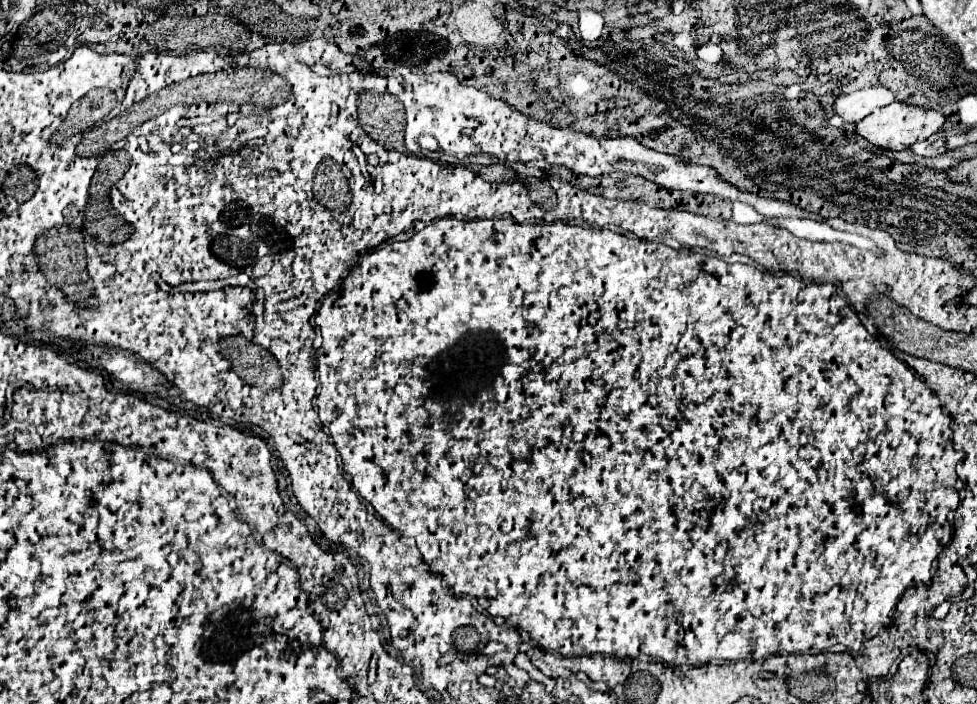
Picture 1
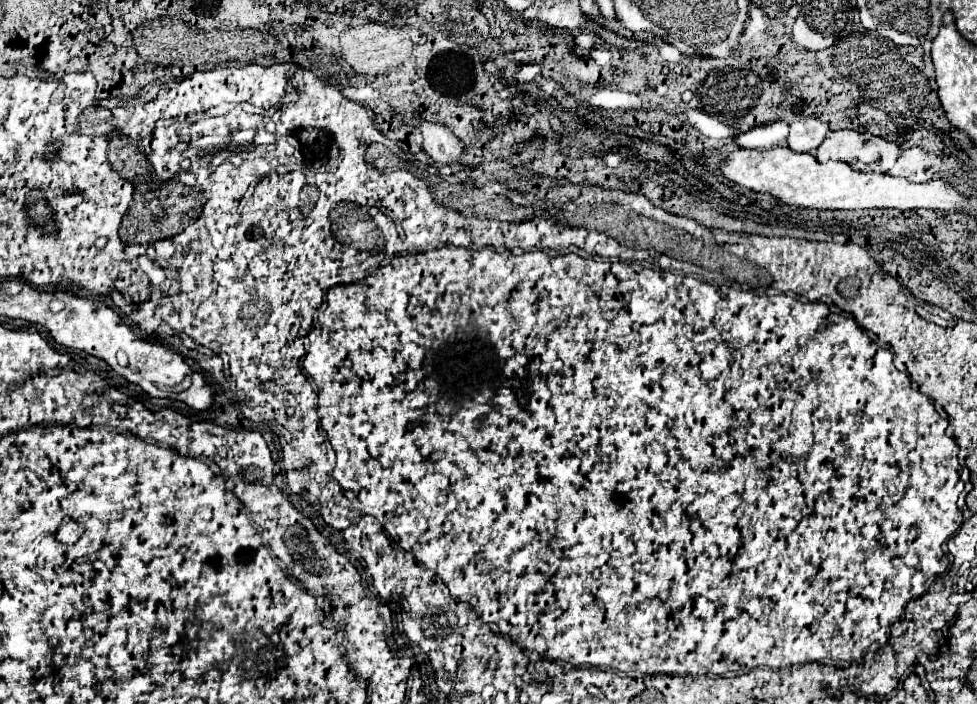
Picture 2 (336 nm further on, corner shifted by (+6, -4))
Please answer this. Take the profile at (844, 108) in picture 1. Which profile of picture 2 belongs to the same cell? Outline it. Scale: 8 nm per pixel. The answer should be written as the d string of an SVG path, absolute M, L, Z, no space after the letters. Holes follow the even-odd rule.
M799 117L789 127L789 147L799 153L809 153L823 143L827 133L829 123L819 117Z

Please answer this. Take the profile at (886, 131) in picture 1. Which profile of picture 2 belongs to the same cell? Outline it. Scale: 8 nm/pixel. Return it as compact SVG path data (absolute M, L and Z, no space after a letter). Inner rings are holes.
M851 129L831 131L829 137L819 145L819 161L847 161L857 171L877 171L887 173L897 157L901 147L893 141L877 137L873 133L859 133Z

